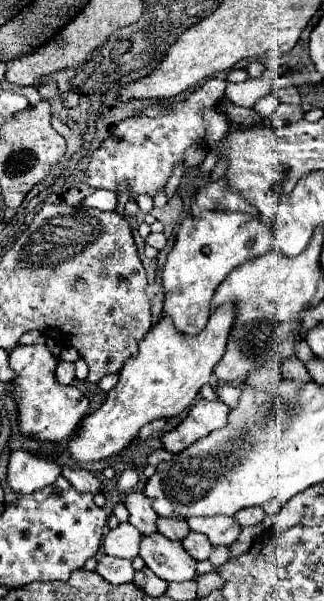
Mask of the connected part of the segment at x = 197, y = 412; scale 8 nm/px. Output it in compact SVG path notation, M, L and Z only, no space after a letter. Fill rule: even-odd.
M196 400L194 406L190 408L188 416L170 432L166 432L160 442L162 448L168 452L182 452L202 436L208 436L212 430L226 426L226 416L228 416L228 406L220 400L210 402L210 400Z

